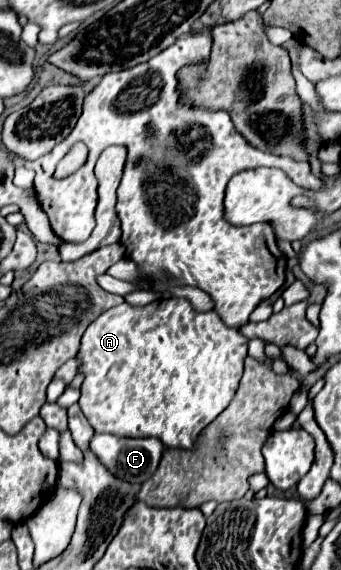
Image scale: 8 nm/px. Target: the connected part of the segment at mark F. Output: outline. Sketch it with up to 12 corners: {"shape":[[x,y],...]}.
{"shape":[[94,434],[92,452],[122,480],[142,484],[162,458],[156,438]]}

